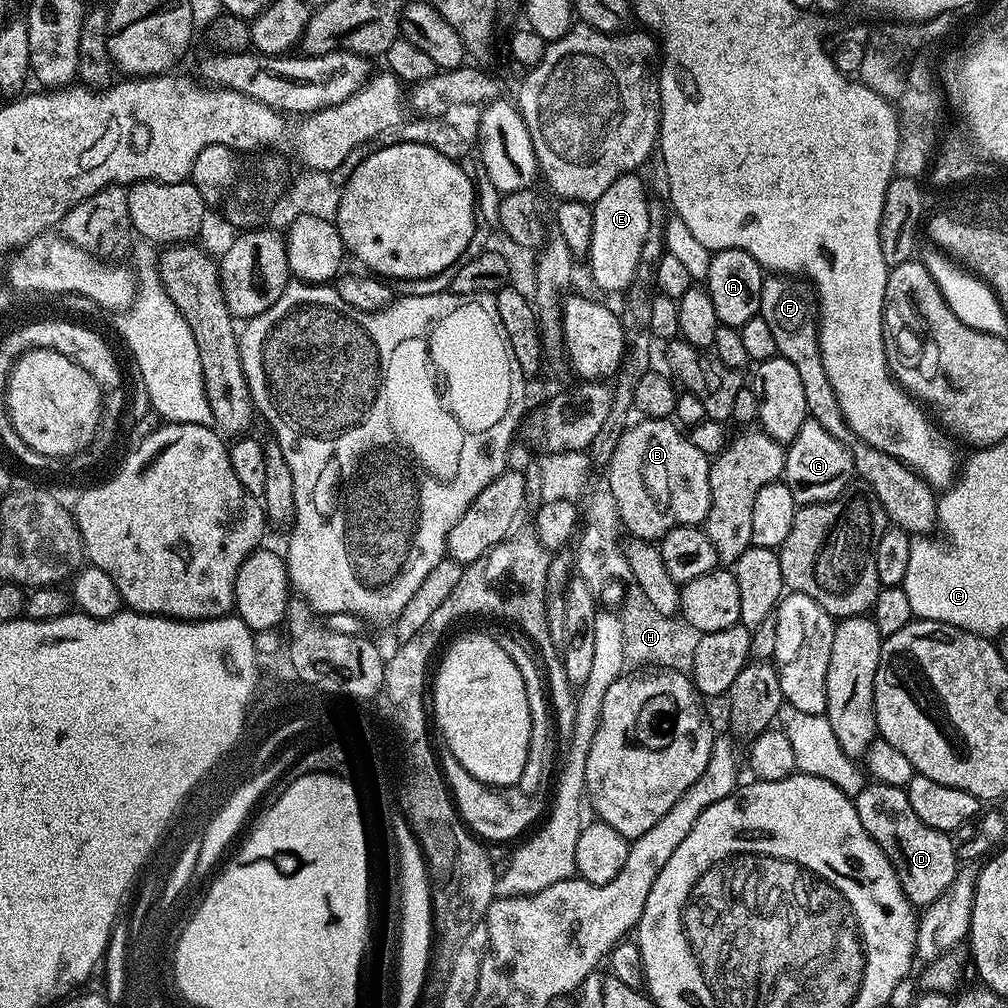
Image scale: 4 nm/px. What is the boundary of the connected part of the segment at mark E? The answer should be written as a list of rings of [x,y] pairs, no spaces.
[[[636,174],[614,178],[606,194],[592,205],[594,234],[586,263],[592,267],[592,280],[608,292],[623,293],[631,284],[637,269],[642,242],[650,228],[649,194]]]

